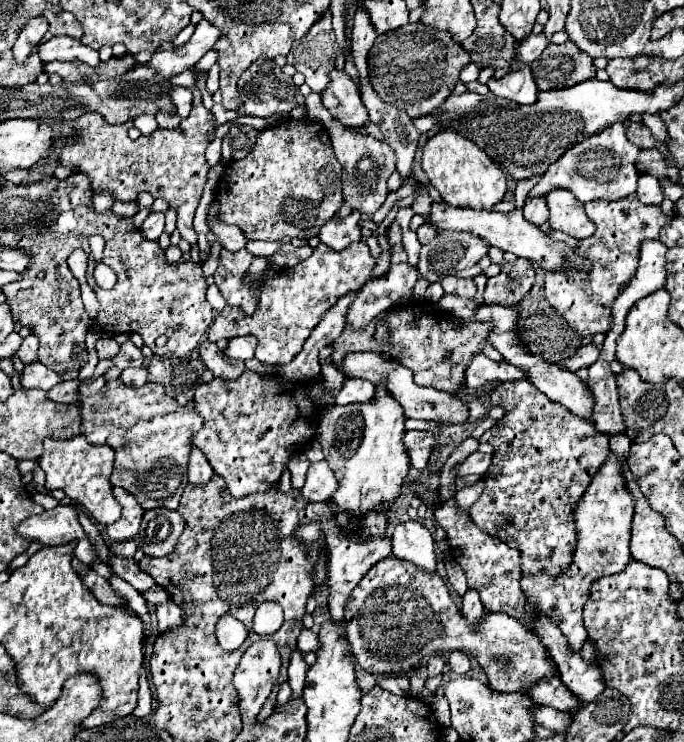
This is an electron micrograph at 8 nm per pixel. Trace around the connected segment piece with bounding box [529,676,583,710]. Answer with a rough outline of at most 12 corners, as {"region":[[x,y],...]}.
{"region":[[559,676],[541,680],[529,690],[539,704],[579,710],[577,696]]}

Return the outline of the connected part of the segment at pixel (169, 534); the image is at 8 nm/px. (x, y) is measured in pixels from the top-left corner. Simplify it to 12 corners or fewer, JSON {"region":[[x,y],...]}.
{"region":[[167,508],[147,510],[139,548],[153,558],[175,550],[185,520]]}

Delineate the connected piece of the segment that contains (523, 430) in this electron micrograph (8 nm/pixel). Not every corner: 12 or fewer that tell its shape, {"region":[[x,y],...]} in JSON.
{"region":[[533,388],[485,392],[505,414],[469,514],[557,576],[573,508],[609,436]]}

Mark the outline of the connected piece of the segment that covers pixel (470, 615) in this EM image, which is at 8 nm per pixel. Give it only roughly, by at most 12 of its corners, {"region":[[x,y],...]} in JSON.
{"region":[[467,588],[461,600],[461,612],[469,622],[481,620],[485,608]]}

